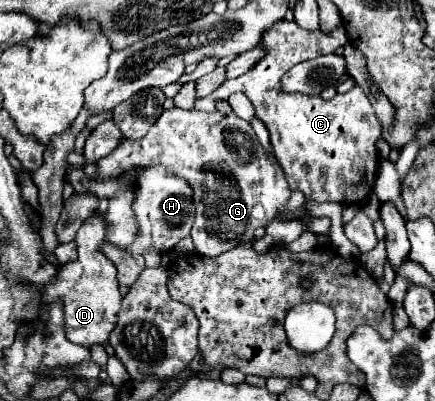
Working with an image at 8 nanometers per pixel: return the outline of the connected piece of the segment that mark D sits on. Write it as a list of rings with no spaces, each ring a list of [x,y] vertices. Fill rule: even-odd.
[[[91,216],[87,218],[87,222],[83,222],[83,226],[79,228],[77,232],[77,254],[79,258],[75,262],[69,262],[69,264],[63,264],[59,270],[57,270],[57,278],[45,286],[43,290],[43,300],[41,300],[41,310],[49,310],[49,304],[51,302],[57,302],[61,300],[63,302],[63,328],[65,328],[65,336],[67,340],[71,338],[73,344],[79,344],[79,346],[85,346],[85,348],[91,348],[93,344],[105,344],[107,338],[109,338],[109,332],[115,328],[115,322],[117,322],[117,312],[121,308],[121,292],[119,292],[119,282],[117,282],[117,270],[115,266],[111,264],[111,260],[107,260],[103,254],[99,254],[99,246],[105,242],[105,232],[107,232],[107,226],[103,226],[103,216]]]

